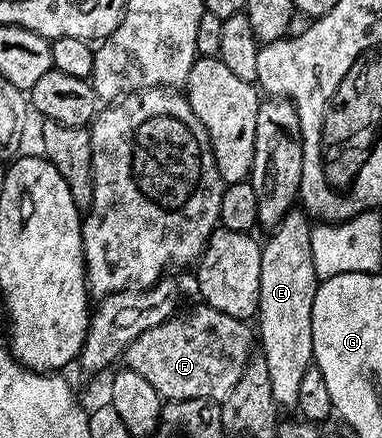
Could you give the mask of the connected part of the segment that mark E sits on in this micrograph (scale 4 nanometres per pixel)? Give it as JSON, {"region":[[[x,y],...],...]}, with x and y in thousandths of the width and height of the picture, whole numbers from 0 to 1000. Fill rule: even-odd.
{"region":[[[785,477],[759,479],[757,491],[707,534],[715,537],[691,546],[683,564],[668,744],[678,756],[678,799],[683,790],[681,806],[699,831],[699,858],[709,858],[709,895],[728,929],[767,932],[783,913],[783,874],[804,840],[822,833],[814,703],[825,694],[835,637],[817,594],[817,523]]]}

